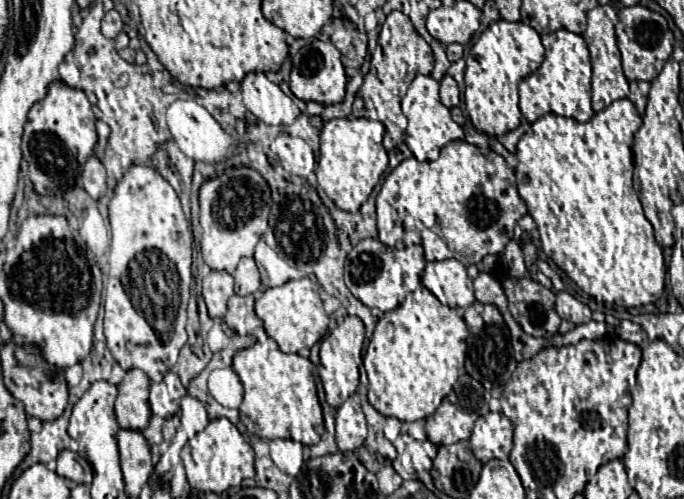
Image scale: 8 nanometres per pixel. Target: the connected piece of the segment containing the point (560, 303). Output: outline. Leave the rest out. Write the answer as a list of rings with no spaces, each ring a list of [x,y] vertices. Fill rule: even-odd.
[[[558,292],[556,294],[556,312],[562,320],[574,322],[574,324],[586,324],[592,320],[592,312],[588,306],[572,298],[568,292]]]

